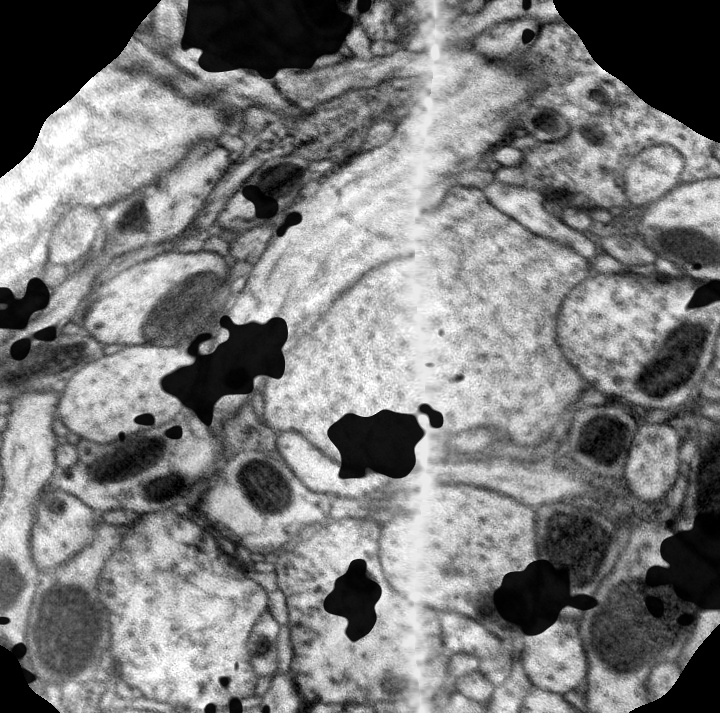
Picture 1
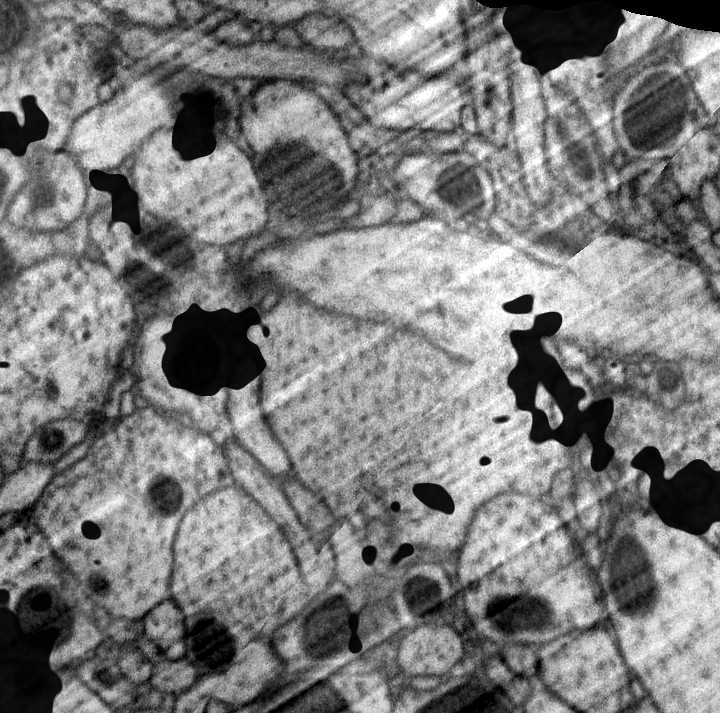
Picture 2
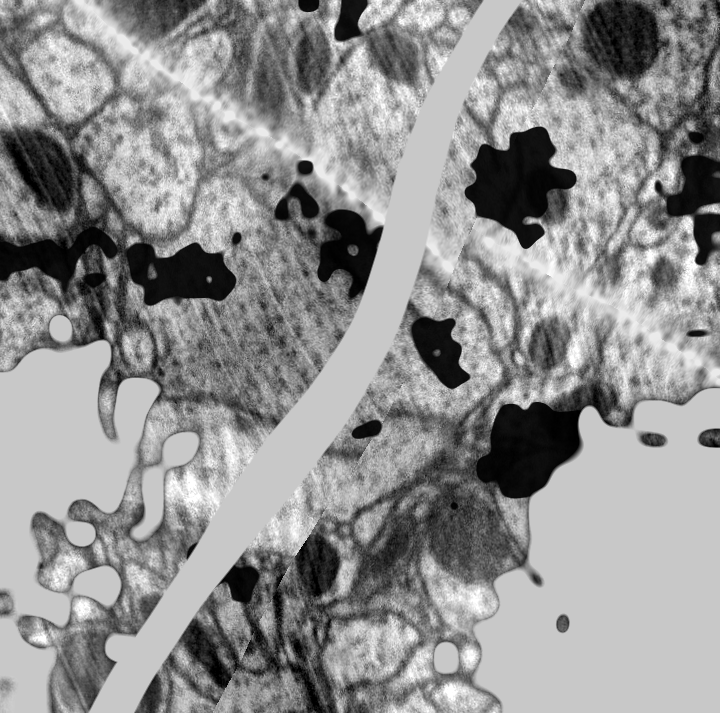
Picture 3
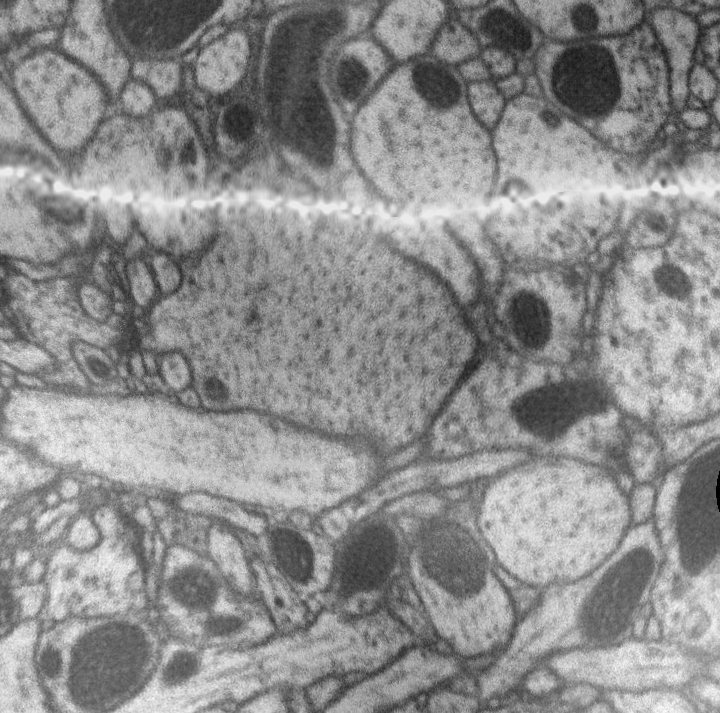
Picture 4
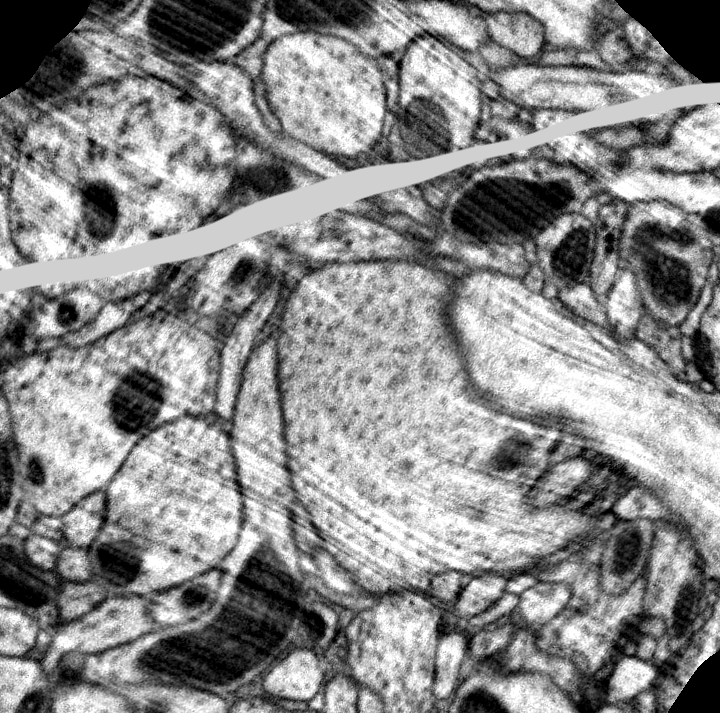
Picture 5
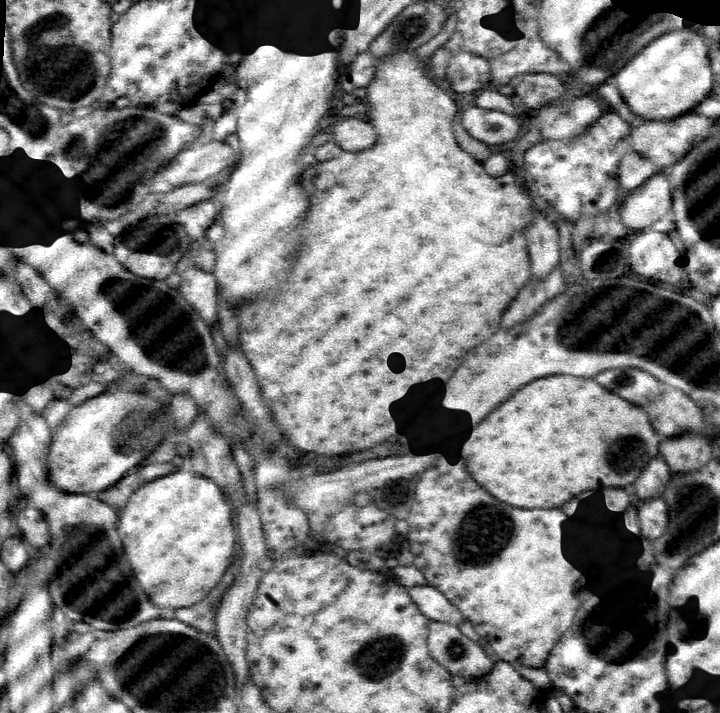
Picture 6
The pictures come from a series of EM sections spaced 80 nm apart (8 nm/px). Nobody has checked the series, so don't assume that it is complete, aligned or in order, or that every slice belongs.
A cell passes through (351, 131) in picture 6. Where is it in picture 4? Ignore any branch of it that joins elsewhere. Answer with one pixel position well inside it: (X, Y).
(174, 369)

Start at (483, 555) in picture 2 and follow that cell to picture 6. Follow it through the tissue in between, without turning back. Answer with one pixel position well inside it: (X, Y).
(579, 178)

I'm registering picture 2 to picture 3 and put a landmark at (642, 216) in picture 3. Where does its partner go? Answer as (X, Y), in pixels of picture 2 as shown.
(65, 446)

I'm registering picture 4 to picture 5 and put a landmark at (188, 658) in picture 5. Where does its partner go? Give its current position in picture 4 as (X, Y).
(317, 22)

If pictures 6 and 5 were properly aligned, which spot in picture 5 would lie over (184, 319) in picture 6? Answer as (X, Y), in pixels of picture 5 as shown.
(499, 236)

